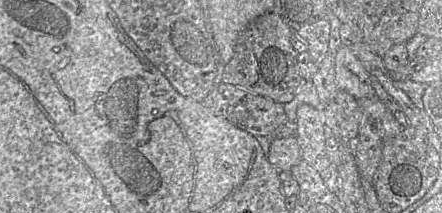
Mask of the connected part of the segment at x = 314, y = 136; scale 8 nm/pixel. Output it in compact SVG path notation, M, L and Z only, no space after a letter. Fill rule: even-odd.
M301 104L297 108L294 127L302 160L320 174L330 192L338 194L340 173L338 166L331 161L327 153L328 129L324 121L323 109Z

